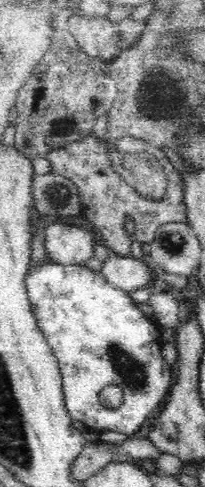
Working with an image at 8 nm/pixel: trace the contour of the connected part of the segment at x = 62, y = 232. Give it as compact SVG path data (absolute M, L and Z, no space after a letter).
M48 222L43 231L44 252L49 262L57 266L72 266L93 261L94 246L99 241L91 230Z

